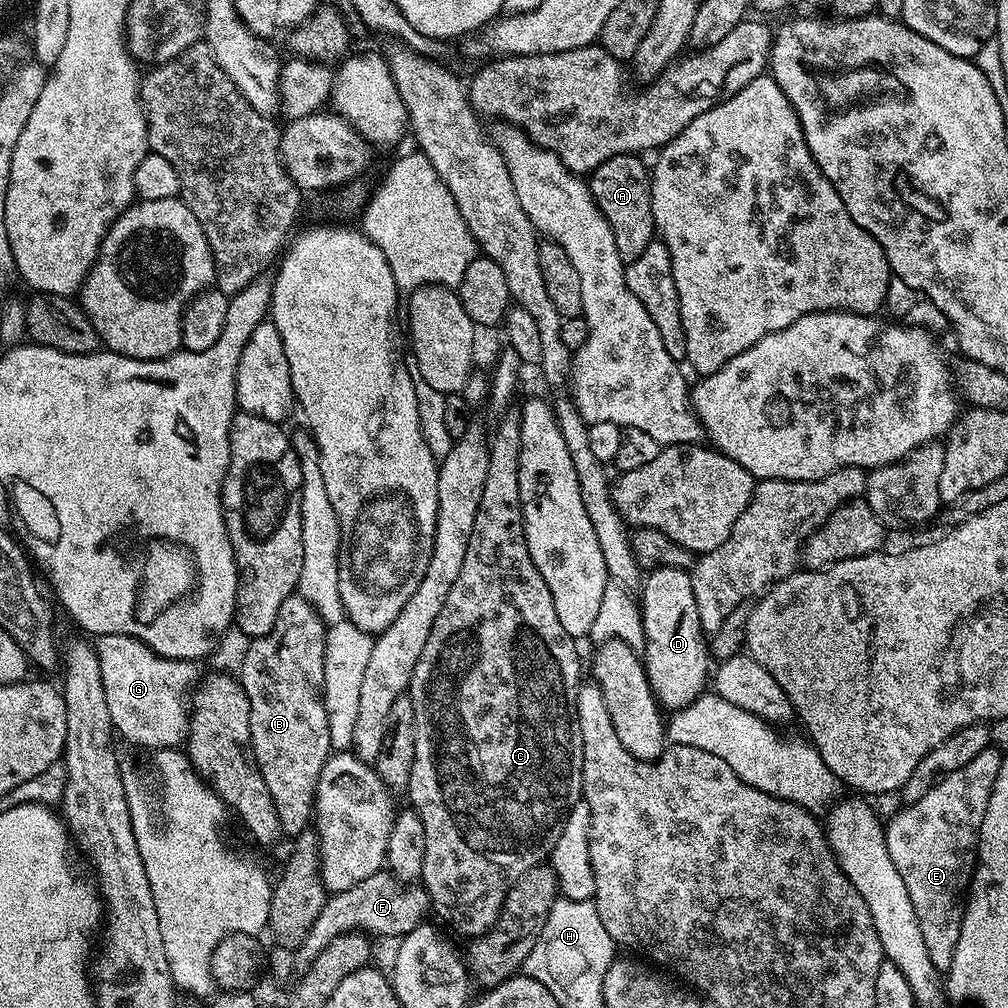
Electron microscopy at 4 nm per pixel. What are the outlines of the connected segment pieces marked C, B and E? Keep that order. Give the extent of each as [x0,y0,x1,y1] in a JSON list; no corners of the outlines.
[[406,410,582,938],[238,594,333,838],[884,746,1002,974]]

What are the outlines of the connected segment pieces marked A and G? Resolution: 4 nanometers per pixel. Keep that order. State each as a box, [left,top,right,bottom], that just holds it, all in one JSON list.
[[590,155,657,260],[94,634,202,748]]

